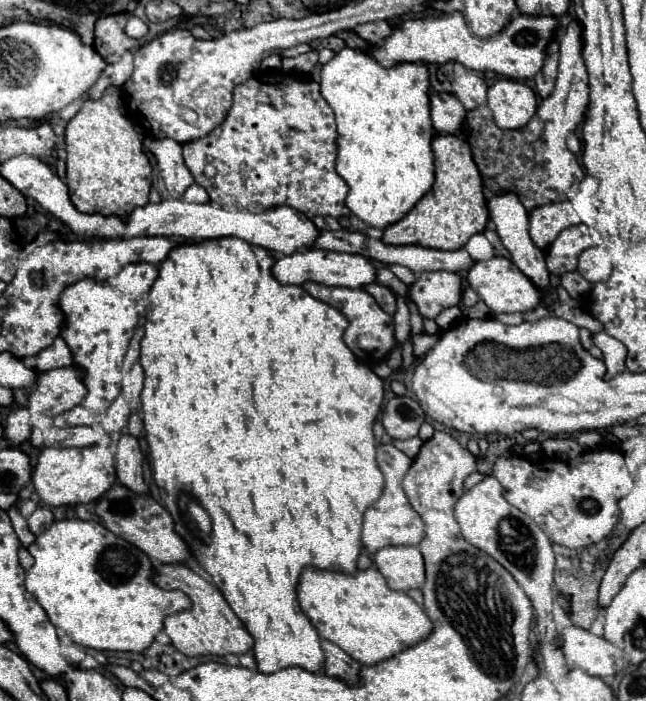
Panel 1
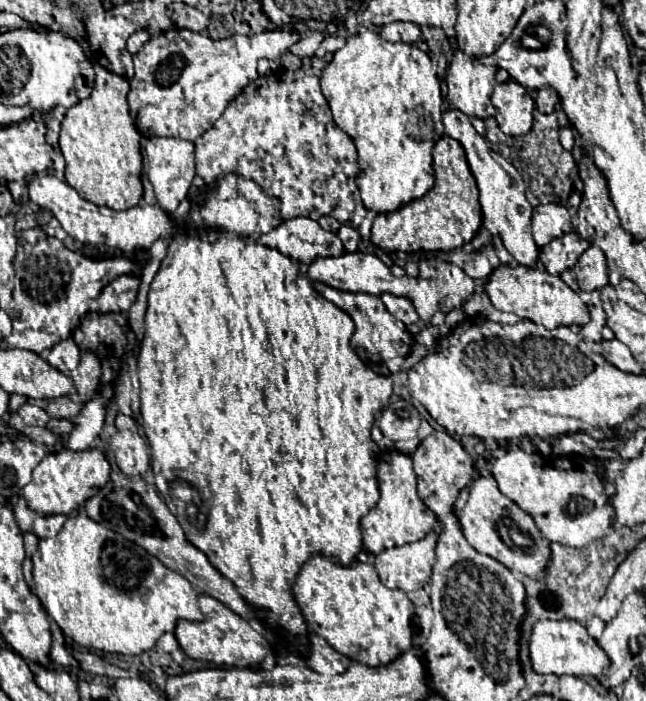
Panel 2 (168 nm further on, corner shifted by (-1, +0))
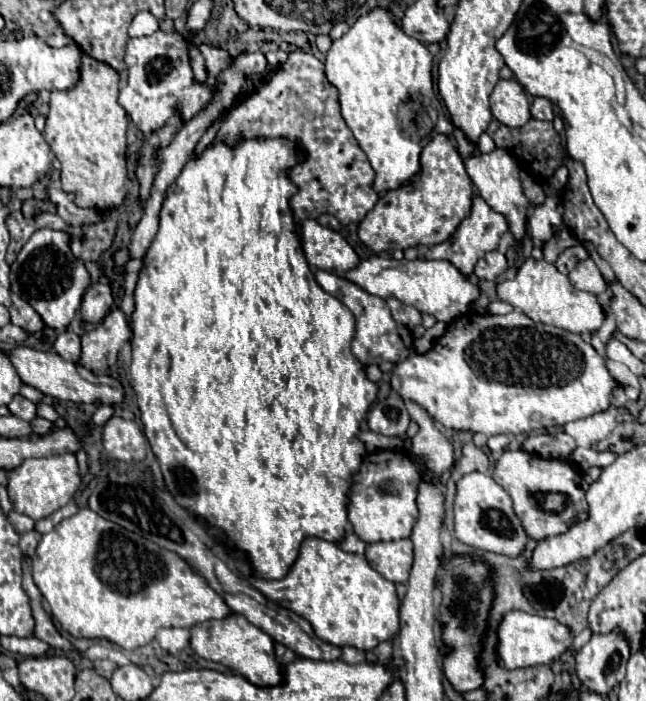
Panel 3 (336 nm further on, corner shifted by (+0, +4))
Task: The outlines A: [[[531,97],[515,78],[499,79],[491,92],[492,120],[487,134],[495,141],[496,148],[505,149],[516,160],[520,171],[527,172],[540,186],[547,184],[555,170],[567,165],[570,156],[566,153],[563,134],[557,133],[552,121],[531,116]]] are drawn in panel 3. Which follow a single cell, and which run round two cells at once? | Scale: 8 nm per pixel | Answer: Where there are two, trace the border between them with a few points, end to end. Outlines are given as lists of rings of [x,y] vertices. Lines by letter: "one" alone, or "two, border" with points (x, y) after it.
A: two, border (492, 117), (510, 127), (520, 127), (532, 117)

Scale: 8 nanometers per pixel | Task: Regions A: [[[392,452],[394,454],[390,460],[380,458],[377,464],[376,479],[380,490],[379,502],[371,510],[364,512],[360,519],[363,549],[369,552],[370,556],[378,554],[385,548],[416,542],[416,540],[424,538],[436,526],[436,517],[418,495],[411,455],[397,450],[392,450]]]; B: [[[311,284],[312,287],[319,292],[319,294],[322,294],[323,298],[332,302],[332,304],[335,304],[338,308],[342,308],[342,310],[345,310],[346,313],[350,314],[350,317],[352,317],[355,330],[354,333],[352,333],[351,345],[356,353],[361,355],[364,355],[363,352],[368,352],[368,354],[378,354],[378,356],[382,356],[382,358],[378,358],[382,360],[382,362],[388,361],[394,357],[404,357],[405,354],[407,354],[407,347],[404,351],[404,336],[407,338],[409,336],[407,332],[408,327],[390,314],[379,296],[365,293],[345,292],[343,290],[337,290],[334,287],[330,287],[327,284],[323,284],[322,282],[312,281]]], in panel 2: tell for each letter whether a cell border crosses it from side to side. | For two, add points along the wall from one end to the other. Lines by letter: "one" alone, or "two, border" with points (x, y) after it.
A: one
B: one

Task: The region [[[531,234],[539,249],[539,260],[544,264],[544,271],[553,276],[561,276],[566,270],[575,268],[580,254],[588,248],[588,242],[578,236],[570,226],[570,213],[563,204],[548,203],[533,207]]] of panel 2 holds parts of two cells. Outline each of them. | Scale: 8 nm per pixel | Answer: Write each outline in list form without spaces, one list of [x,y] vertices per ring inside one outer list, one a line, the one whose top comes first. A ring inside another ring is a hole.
[[[548,203],[533,207],[531,234],[538,247],[544,247],[553,238],[573,231],[570,226],[570,213],[563,204]]]
[[[575,231],[550,240],[539,249],[539,260],[544,264],[544,271],[561,276],[566,270],[574,269],[580,254],[588,248],[588,242],[584,241]]]

